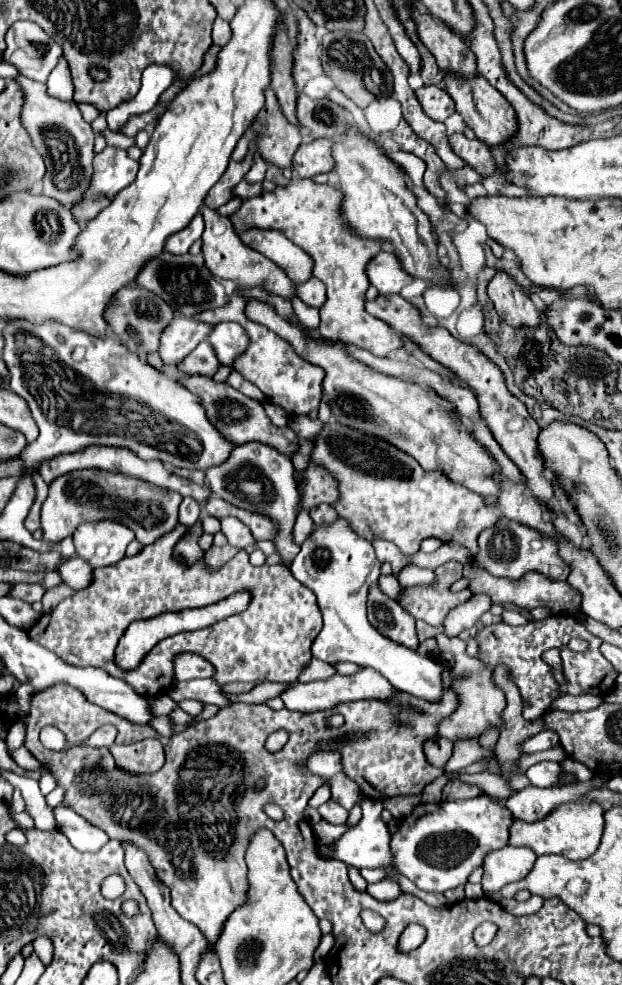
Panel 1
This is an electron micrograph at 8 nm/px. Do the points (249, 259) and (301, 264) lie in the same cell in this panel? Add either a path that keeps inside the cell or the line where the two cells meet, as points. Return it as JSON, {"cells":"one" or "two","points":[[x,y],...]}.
{"cells":"two","points":[[239,235],[243,243],[257,250],[266,258],[272,260],[272,262],[275,262],[286,272],[290,280],[297,285]]}

